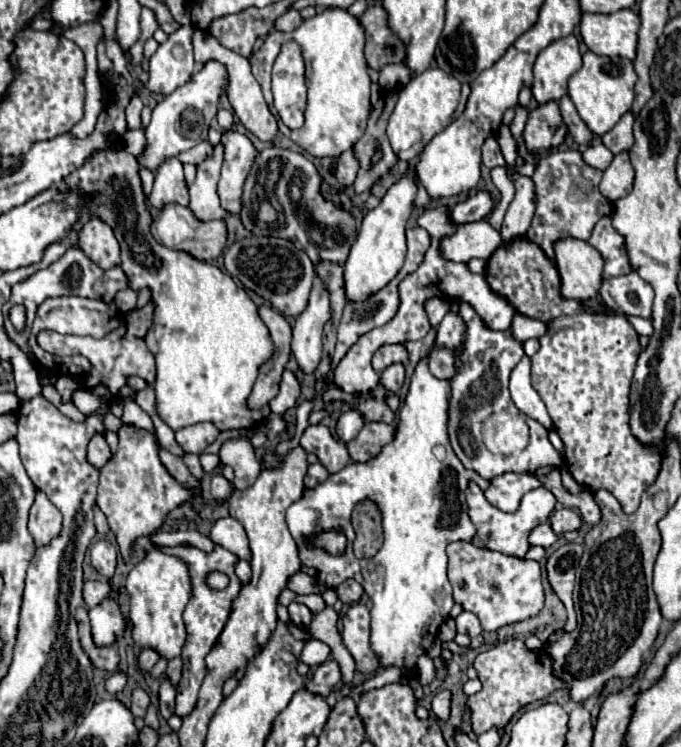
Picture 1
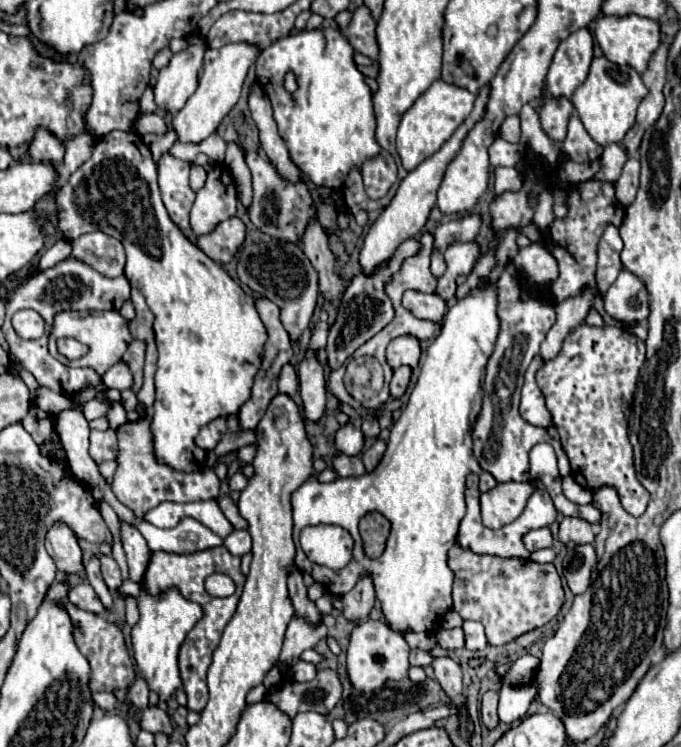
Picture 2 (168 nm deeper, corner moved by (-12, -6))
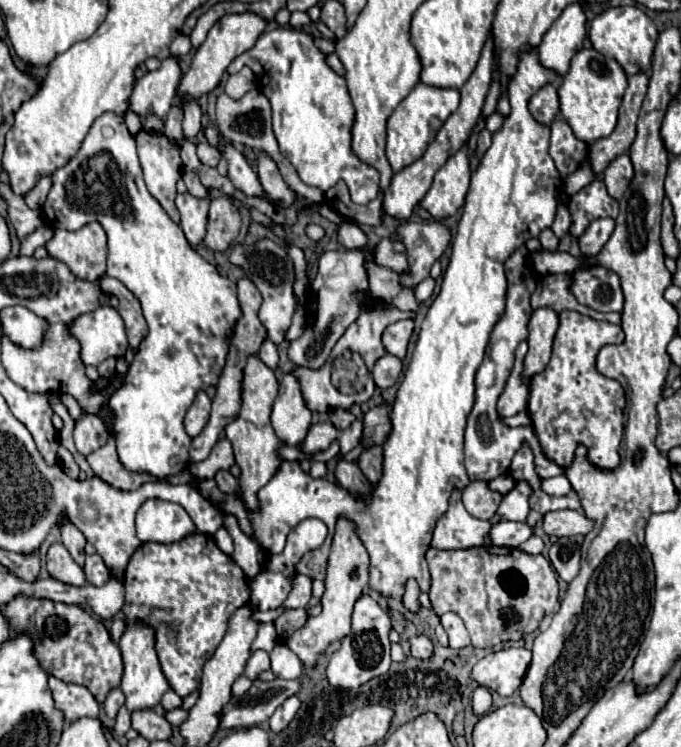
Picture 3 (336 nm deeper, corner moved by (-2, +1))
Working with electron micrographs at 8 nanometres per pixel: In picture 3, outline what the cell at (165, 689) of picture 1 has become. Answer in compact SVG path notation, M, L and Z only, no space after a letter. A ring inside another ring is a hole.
M182 707L172 709L172 711L168 711L168 713L166 713L168 723L172 723L172 725L176 725L176 727L180 727L180 725L186 721L186 717L188 717L188 711L186 711L186 709L182 709Z

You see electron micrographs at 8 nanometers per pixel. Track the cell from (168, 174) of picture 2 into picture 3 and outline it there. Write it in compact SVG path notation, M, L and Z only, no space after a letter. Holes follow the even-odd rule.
M144 129L138 131L134 135L134 139L138 145L138 157L140 157L140 165L142 165L142 173L144 173L144 181L146 181L148 191L164 207L164 211L170 215L170 219L174 223L180 223L180 215L178 215L178 209L174 205L176 183L182 177L182 159L180 159L178 145L172 143L164 133L148 133Z

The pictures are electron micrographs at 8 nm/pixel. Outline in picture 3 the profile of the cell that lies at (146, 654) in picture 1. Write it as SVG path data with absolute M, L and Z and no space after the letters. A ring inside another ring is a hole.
M116 687L116 689L112 689L110 693L108 693L108 697L106 697L106 701L104 701L104 711L106 711L106 715L110 717L110 719L114 719L116 717L116 713L118 713L118 709L124 705L124 693Z

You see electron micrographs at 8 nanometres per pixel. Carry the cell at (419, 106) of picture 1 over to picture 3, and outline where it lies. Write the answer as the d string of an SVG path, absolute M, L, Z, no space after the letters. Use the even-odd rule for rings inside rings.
M418 83L410 95L394 109L388 119L388 139L386 139L386 157L392 165L392 171L398 173L402 167L418 161L426 151L428 143L436 137L444 121L458 109L460 93L456 89L436 89L424 83Z

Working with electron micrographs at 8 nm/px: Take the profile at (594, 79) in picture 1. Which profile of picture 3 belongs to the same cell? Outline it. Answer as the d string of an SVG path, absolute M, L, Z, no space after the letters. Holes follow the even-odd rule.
M580 49L572 61L568 73L562 77L562 85L558 87L558 101L564 121L572 127L572 133L586 141L588 145L596 139L608 137L618 119L618 107L622 101L622 93L626 89L626 73L618 65L618 61L604 57L594 49Z

